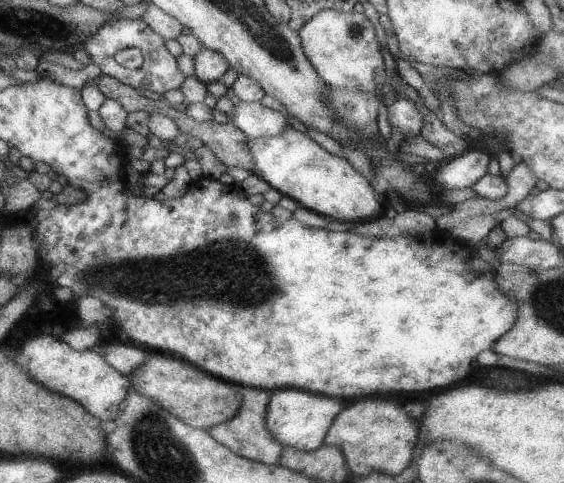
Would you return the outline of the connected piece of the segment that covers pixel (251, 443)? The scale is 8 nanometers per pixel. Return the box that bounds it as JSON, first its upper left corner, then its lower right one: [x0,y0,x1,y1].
[205,386,282,465]

